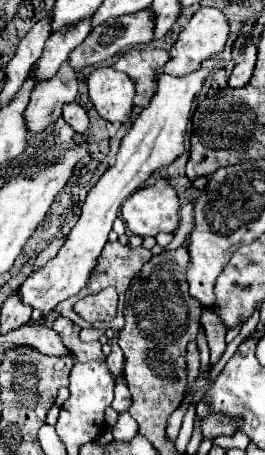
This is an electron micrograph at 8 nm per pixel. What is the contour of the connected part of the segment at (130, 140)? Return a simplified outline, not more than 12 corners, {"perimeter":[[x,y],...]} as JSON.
{"perimeter":[[223,55],[163,73],[91,187],[77,225],[19,287],[51,313],[91,277],[113,221],[185,151],[197,93]]}

